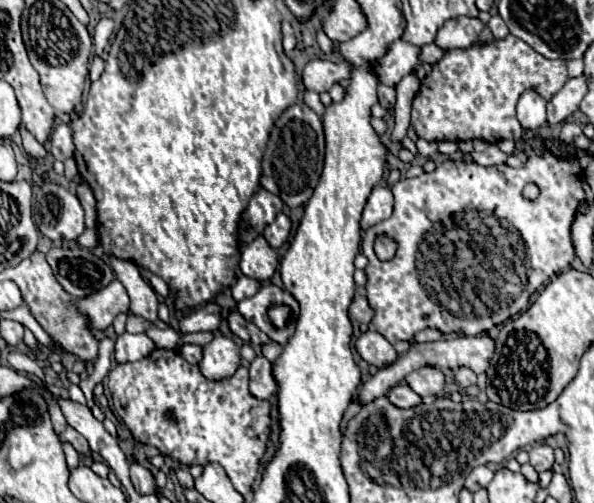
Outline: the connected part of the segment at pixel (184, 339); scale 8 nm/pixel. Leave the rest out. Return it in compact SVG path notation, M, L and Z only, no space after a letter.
M197 332L197 333L188 333L181 336L178 342L178 348L185 344L191 343L199 346L205 346L213 339L212 332Z

